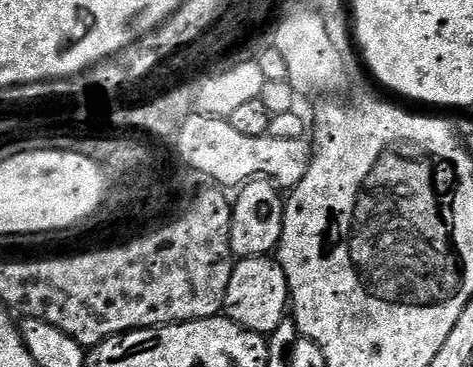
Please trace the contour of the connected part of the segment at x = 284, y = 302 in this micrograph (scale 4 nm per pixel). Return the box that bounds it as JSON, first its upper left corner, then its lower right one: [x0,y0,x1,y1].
[224,256,290,335]

